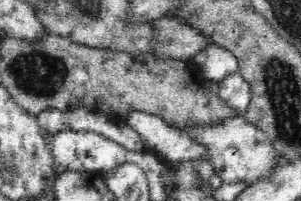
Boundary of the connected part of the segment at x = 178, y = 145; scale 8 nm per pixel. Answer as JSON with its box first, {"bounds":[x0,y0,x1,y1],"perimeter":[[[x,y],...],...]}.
{"bounds":[125,111,210,163],"perimeter":[[[131,111],[125,117],[125,124],[144,138],[146,149],[153,151],[160,160],[172,163],[210,160],[208,150],[200,142],[159,117]]]}

